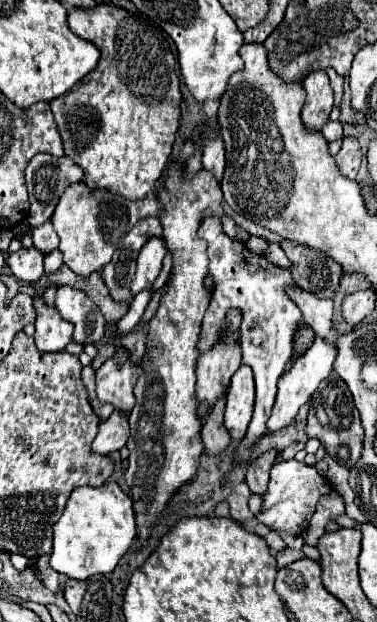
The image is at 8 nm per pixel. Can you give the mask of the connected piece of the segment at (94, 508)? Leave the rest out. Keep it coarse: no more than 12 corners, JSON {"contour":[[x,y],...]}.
{"contour":[[80,486],[54,524],[50,566],[108,574],[130,548],[132,498]]}

